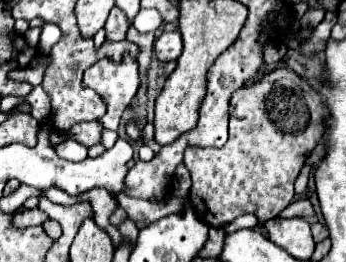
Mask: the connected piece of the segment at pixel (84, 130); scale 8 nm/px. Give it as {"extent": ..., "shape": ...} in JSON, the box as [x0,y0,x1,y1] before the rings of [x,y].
{"extent":[66,121,102,147],"shape":[[[84,121],[84,123],[78,123],[78,125],[72,125],[70,131],[66,133],[70,139],[86,145],[86,147],[92,147],[96,143],[100,143],[100,133],[102,133],[102,125],[98,125],[96,121]]]}

